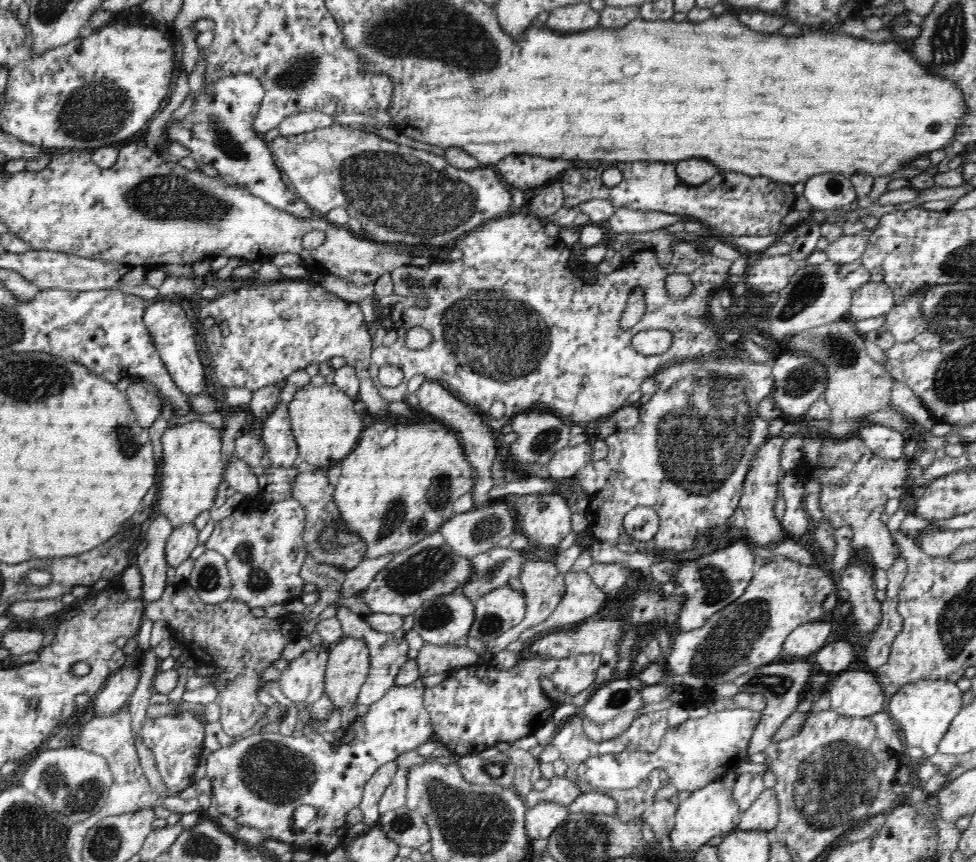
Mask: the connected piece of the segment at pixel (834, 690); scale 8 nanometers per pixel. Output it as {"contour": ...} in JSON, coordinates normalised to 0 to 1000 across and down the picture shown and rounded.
{"contour":[[[867,777],[855,782],[847,804],[851,823],[866,832],[892,832],[898,826],[904,826],[908,817],[905,798],[895,778]]]}

